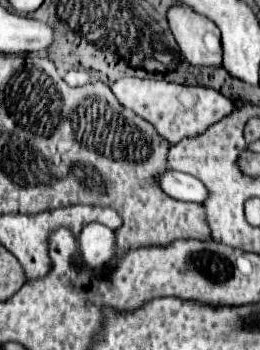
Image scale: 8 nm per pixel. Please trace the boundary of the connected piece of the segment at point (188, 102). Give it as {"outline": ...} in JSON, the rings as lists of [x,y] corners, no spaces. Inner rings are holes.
{"outline":[[[121,78],[111,86],[111,90],[123,106],[131,108],[141,118],[147,118],[157,128],[157,132],[171,142],[171,146],[181,138],[201,134],[203,130],[207,130],[207,126],[219,122],[233,110],[233,102],[229,98],[203,86],[181,86],[163,80]]]}

